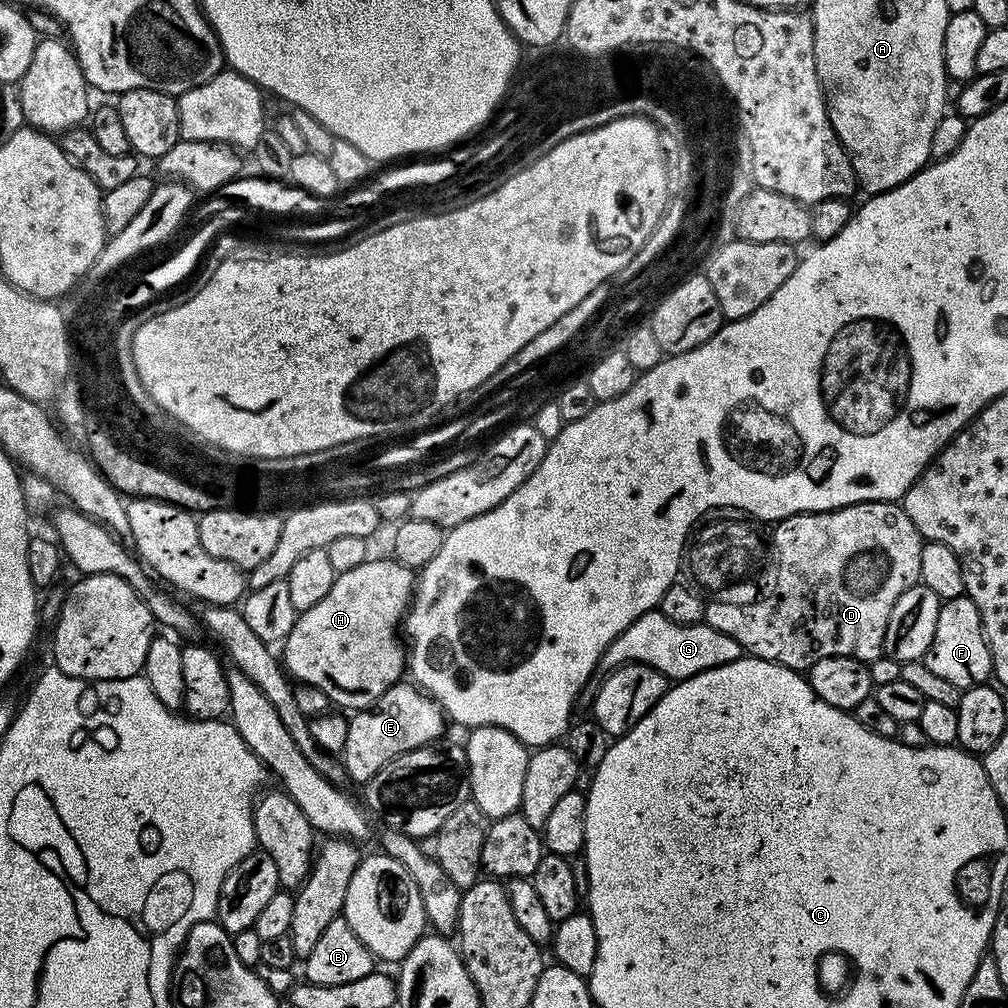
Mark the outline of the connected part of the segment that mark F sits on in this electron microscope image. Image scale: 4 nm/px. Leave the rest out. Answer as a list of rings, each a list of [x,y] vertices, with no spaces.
[[[967,594],[941,603],[934,642],[930,650],[926,650],[923,661],[934,674],[939,674],[945,682],[961,690],[987,685],[993,679],[992,655],[984,637],[982,618],[978,614],[978,606],[974,606]]]

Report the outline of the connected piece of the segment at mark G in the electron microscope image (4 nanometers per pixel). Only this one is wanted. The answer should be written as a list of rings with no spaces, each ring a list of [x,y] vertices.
[[[653,610],[642,614],[610,646],[601,656],[599,667],[604,670],[621,668],[624,664],[645,664],[654,670],[658,670],[669,681],[679,682],[688,680],[691,676],[702,674],[711,668],[717,668],[723,664],[729,664],[741,659],[742,650],[734,638],[722,634],[722,630],[714,630],[714,626],[705,624],[679,624],[670,622],[666,614],[659,610]]]

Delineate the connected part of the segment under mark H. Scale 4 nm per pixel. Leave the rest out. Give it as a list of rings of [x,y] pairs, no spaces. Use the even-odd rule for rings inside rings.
[[[369,558],[355,570],[339,573],[334,586],[330,586],[330,594],[326,594],[318,606],[310,606],[310,610],[299,613],[290,634],[282,642],[282,664],[287,675],[293,681],[322,690],[340,710],[368,709],[386,694],[386,690],[399,683],[406,672],[402,625],[414,595],[414,572],[395,558],[387,559]]]

